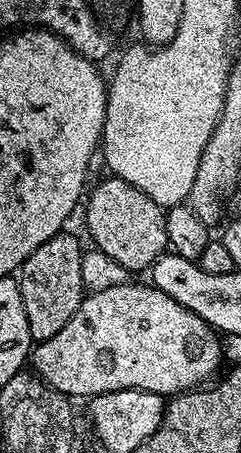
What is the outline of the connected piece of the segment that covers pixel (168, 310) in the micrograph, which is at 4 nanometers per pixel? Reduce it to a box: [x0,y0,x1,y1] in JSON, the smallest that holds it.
[31,281,222,397]

